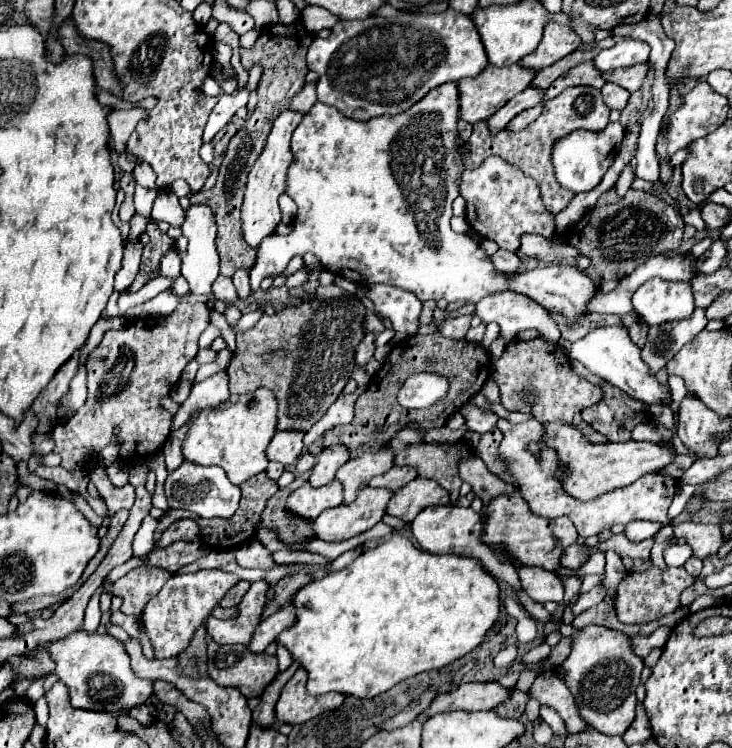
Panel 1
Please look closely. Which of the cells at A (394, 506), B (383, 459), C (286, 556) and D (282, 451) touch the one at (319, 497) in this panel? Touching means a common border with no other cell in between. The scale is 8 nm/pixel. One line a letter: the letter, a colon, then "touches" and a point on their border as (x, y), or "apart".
A: apart
B: touches (342, 489)
C: apart
D: apart

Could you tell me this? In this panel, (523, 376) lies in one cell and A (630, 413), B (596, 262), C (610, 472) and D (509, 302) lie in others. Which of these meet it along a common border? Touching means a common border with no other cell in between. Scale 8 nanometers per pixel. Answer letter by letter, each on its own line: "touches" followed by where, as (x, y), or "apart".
A: touches (598, 401)
B: apart
C: touches (557, 420)
D: touches (503, 348)

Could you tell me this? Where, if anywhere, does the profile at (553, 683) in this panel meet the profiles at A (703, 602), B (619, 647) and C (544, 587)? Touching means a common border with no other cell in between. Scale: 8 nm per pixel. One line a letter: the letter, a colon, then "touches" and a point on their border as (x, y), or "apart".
A: apart
B: touches (576, 704)
C: apart

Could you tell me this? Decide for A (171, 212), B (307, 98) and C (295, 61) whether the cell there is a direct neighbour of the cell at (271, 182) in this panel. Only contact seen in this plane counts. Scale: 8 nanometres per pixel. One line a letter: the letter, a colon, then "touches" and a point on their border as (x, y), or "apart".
A: apart
B: touches (296, 111)
C: touches (246, 182)

